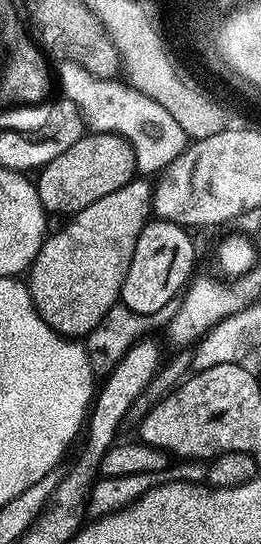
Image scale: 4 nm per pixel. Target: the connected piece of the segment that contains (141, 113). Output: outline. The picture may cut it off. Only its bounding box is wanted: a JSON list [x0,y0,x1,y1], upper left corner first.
[56,60,190,176]

